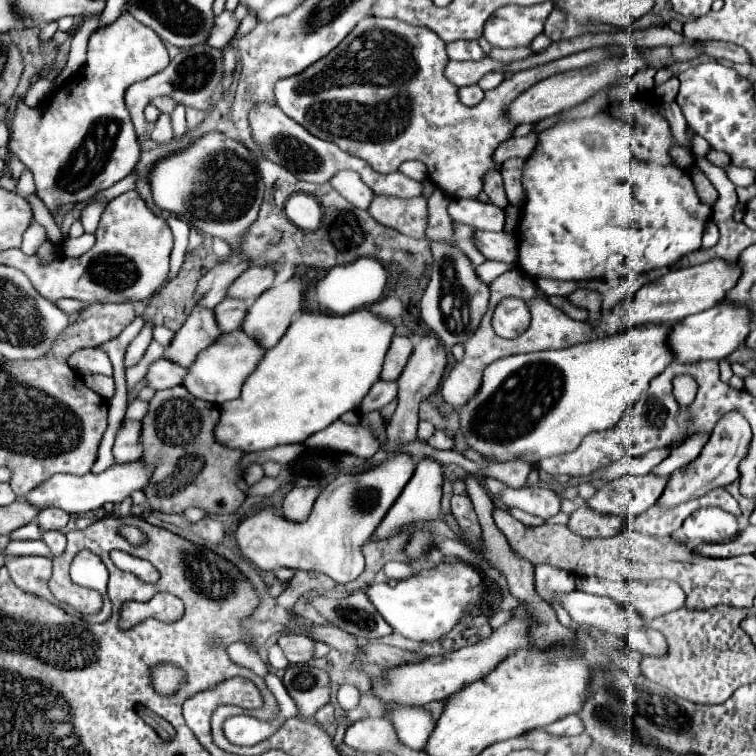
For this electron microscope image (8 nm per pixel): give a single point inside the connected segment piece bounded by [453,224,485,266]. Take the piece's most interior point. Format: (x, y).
(465, 237)

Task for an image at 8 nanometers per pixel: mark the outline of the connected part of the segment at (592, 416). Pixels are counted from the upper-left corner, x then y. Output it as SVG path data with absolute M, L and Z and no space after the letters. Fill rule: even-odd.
M645 324L643 328L629 328L615 336L575 344L565 350L515 354L493 362L483 372L479 392L459 408L459 426L467 446L497 462L523 460L535 466L547 456L575 450L583 436L591 432L613 428L623 418L623 412L627 412L627 408L649 388L649 382L673 362L671 352L667 350L669 328L669 324Z

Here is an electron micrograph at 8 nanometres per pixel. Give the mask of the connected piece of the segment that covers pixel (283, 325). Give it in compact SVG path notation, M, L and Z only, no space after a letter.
M309 270L303 278L291 278L291 280L283 282L283 284L279 284L279 286L275 286L275 288L269 288L267 292L263 292L263 294L249 306L247 316L245 316L243 324L241 324L241 330L243 330L247 336L251 336L255 342L259 342L261 348L265 348L265 350L273 348L273 346L281 340L281 336L283 336L285 330L289 328L289 324L293 322L295 314L301 312L301 308L303 308L303 292L305 292L305 286L307 286L305 280L311 280L313 276L315 276L315 272Z

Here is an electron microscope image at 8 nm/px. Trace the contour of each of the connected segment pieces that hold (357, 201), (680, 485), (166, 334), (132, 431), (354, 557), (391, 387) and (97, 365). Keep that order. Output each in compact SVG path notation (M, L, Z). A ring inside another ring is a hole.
M351 170L335 174L331 178L331 184L341 196L345 196L351 204L355 204L361 210L367 210L371 200L375 198L371 188L367 188L367 184L363 184L363 180L359 180L359 174L351 172Z
M737 412L725 414L719 420L719 424L713 428L711 438L703 446L701 454L695 460L691 460L687 466L677 468L669 476L667 486L665 486L663 494L661 494L661 498L657 500L657 504L661 508L673 508L677 504L695 500L695 498L699 498L699 496L703 496L703 494L707 494L707 492L711 492L715 488L725 488L727 484L731 484L733 480L737 480L739 478L737 464L745 456L749 440L751 440L751 430L749 430L747 420L741 414L737 414Z
M155 326L153 328L153 340L157 340L161 346L169 346L171 338L173 338L173 332L171 330L167 330L163 326Z
M123 422L113 446L113 458L117 464L129 464L141 458L141 442L139 442L141 422Z
M393 456L381 466L375 466L361 474L339 474L329 482L313 504L307 520L295 524L287 520L271 504L253 516L241 520L235 530L237 550L249 564L257 570L273 572L277 568L323 572L339 584L353 582L365 568L363 546L375 534L383 516L389 512L391 504L399 498L401 490L409 482L415 470L415 460L411 456Z
M379 380L375 386L371 386L367 396L361 400L359 412L369 414L373 410L379 410L381 406L389 404L393 398L397 398L397 382L381 382Z
M83 348L83 350L77 350L69 358L69 366L73 370L77 370L77 372L99 372L99 374L105 374L105 376L113 376L111 360L99 348Z

